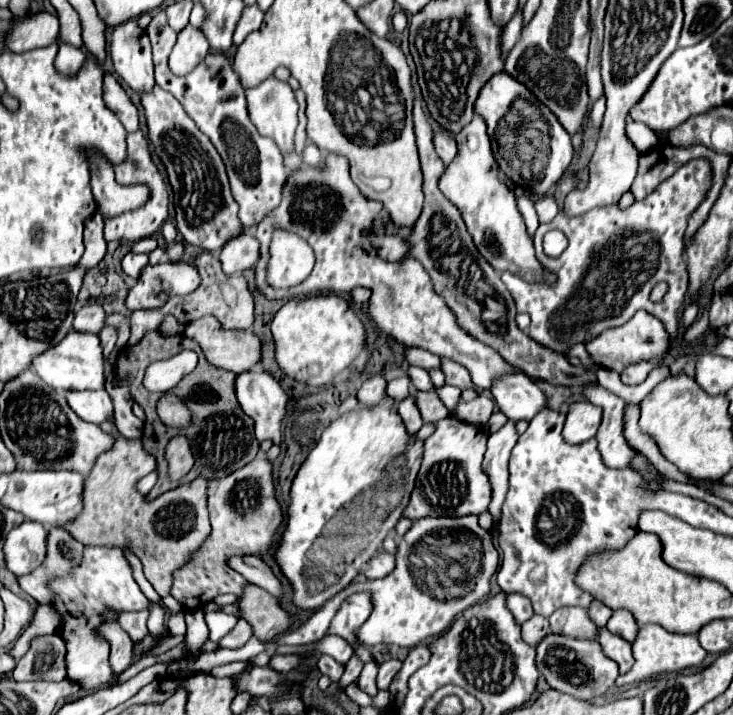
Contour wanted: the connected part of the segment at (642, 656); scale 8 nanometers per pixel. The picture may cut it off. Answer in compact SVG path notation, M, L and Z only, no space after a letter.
M658 624L640 626L638 638L632 644L632 650L634 650L636 664L632 666L632 670L628 674L624 674L624 676L620 676L616 680L618 686L642 682L642 680L646 680L650 676L656 676L656 674L662 674L662 672L680 672L680 670L686 670L686 668L692 668L692 666L700 666L704 662L704 658L706 658L706 650L700 646L696 636L672 634L672 632L666 632Z

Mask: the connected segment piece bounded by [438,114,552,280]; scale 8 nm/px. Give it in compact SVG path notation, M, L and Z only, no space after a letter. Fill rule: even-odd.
M476 114L472 122L456 134L456 142L458 154L440 176L438 188L460 210L478 252L498 272L512 270L512 274L524 280L552 280L552 276L548 276L544 268L540 268L540 262L534 258L532 238L528 236L524 218L516 208L512 188L498 176L498 162L492 154L484 118Z

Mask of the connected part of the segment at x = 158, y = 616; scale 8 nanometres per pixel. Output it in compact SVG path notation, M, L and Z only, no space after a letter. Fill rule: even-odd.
M150 604L150 618L148 618L148 630L154 636L154 640L160 640L164 636L170 636L164 626L164 608L160 604Z

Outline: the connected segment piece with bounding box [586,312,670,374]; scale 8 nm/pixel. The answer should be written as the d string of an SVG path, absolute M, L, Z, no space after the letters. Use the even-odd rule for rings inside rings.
M636 312L634 318L628 320L628 324L620 328L610 328L608 332L602 332L596 340L590 340L586 344L586 350L590 352L590 356L598 366L620 374L630 364L642 360L662 360L662 356L668 352L668 346L670 346L670 338L664 324L654 316L648 316L646 312Z

